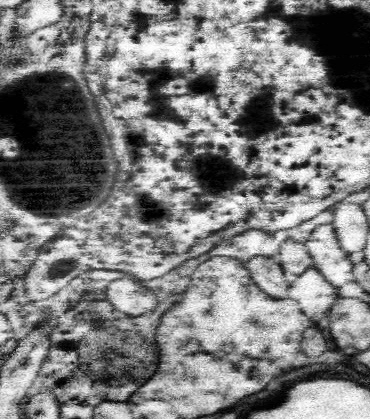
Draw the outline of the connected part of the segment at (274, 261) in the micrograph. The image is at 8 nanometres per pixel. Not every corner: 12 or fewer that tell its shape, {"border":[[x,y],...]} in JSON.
{"border":[[278,256],[246,262],[254,282],[274,298],[286,298],[290,276]]}

